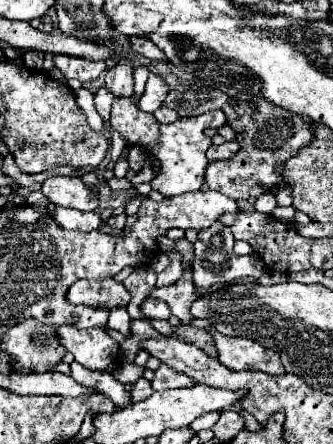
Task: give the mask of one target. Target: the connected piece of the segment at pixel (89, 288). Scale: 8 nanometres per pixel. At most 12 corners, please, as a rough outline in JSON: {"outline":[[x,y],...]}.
{"outline":[[76,280],[66,300],[92,308],[130,302],[122,282]]}

